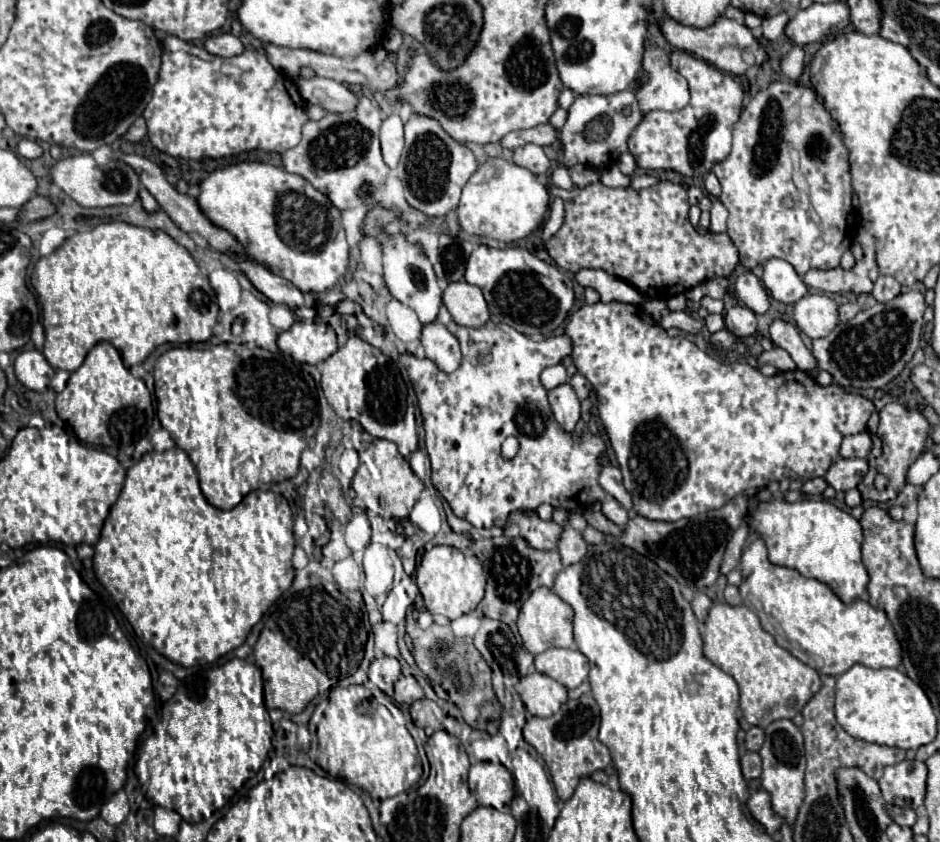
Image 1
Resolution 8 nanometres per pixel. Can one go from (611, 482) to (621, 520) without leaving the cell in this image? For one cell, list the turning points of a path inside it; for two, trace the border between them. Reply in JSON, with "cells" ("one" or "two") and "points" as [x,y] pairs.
{"cells":"two","points":[[608,495],[613,496],[615,500],[618,500],[628,510],[628,513],[630,513]]}

